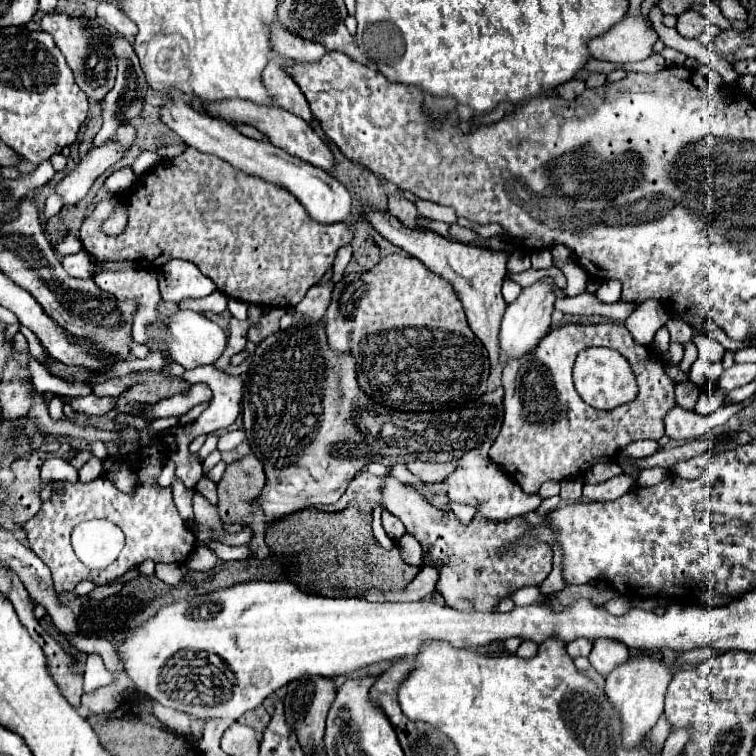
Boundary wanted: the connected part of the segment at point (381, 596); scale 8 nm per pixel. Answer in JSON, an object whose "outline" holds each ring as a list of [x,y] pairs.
{"outline":[[[422,566],[420,572],[416,574],[416,578],[404,590],[382,592],[382,590],[372,588],[372,590],[366,590],[366,592],[358,594],[358,598],[366,598],[368,602],[414,602],[414,600],[424,600],[426,596],[430,596],[434,592],[436,578],[438,578],[436,568]]]}

